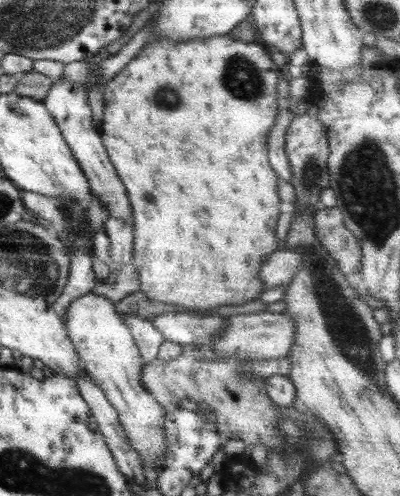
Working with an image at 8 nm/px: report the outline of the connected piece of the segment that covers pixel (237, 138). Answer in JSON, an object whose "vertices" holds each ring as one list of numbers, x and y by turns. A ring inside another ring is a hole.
{"vertices":[[229,35,208,38,194,38,174,42,169,38,146,44,143,49,112,79,102,90,105,96,103,121,101,122,101,139,104,143,110,162,114,165,117,175,124,183,127,197,134,209,134,267,140,280,139,290,150,298,166,304,175,304,182,310,212,310,227,304,244,304,258,299,265,291,264,283,260,282,258,272,260,266,278,250,276,238,276,222,278,222,278,176,268,164,268,137,277,117,278,72,279,67,264,51,260,41,244,42,234,40]]}

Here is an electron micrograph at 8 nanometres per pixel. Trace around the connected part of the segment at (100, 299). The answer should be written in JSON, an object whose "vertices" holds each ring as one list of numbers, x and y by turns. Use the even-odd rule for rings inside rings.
{"vertices":[[94,292,79,296,65,310,64,323,74,350,80,355,81,366,87,370,88,376,100,387,115,412,119,414,118,420,122,423,131,447,143,460,146,478,158,478,156,473,167,439,163,431,166,409,143,387,143,360,130,329,115,309,115,302]]}

